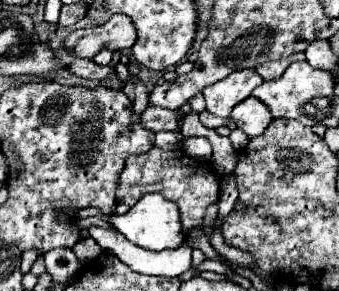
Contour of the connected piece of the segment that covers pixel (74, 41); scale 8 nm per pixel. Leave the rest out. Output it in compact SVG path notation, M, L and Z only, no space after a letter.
M112 16L104 26L74 30L66 36L64 48L78 58L92 60L100 50L130 50L134 44L134 24L128 16Z

